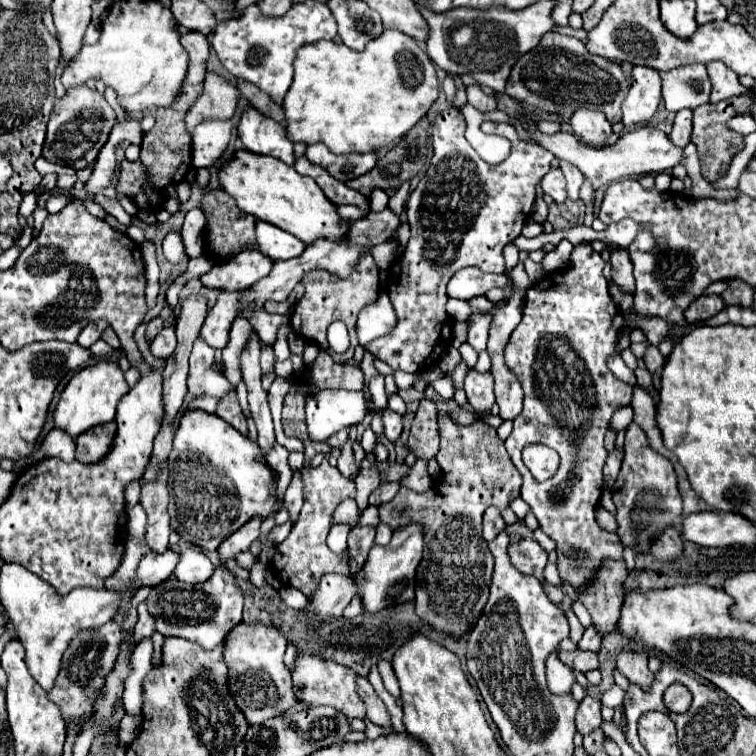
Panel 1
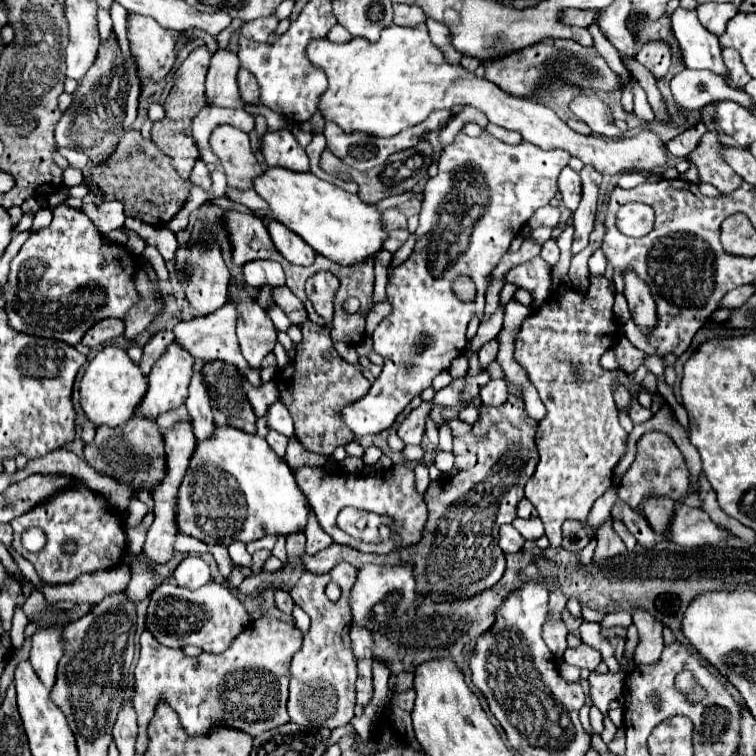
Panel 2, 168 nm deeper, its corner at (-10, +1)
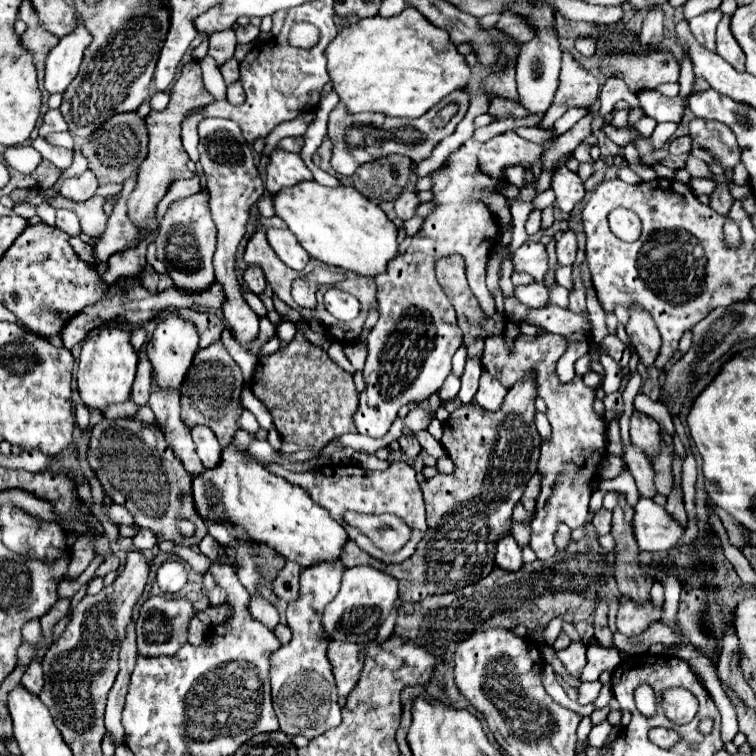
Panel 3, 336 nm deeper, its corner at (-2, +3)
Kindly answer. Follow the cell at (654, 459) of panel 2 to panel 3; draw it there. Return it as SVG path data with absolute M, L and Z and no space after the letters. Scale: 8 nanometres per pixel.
M636 410L630 420L630 438L632 438L632 444L636 444L636 448L640 448L642 452L648 452L650 462L656 458L656 452L660 452L662 448L660 424L654 418Z

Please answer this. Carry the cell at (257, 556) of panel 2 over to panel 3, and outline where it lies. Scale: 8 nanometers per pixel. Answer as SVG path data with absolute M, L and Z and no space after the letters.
M250 596L250 616L258 622L262 622L266 628L274 630L274 626L278 624L280 616L278 616L278 610L264 598L264 596Z

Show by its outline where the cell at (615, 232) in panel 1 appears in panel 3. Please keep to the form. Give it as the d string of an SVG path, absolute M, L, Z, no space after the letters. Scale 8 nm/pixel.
M616 208L608 214L608 224L612 232L626 242L632 242L640 236L640 218L628 208Z

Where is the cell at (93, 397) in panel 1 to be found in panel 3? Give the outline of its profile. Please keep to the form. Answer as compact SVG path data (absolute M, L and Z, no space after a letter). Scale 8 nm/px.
M104 326L100 332L92 334L84 344L80 352L80 364L78 364L78 392L82 402L90 410L104 412L106 406L128 402L132 396L132 384L136 374L138 354L130 346L130 332L122 330L118 326Z

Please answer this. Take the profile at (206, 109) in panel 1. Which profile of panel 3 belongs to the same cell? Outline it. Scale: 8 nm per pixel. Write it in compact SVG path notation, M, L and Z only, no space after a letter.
M224 30L224 32L214 32L210 36L210 46L208 46L208 56L216 60L216 66L222 66L228 58L234 56L236 50L236 36L234 30Z

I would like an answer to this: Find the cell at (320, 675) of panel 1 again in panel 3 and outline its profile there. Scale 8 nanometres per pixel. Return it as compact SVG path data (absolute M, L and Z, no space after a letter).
M340 558L320 562L300 572L300 592L294 602L288 604L286 618L292 630L292 640L278 648L270 656L270 680L272 680L272 700L274 710L280 720L280 730L290 736L306 736L308 740L324 734L326 730L342 722L342 710L338 704L336 680L332 664L328 660L328 632L322 626L322 614L326 604L340 590L340 580L344 576L344 564Z

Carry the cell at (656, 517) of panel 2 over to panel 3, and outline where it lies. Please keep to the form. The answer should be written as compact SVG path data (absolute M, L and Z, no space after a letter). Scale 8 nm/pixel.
M634 446L626 448L626 464L636 480L638 492L646 498L654 498L656 496L656 488L654 488L654 472L652 472L652 464L648 462L648 458Z

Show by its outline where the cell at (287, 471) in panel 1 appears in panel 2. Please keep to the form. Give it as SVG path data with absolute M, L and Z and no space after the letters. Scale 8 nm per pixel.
M270 430L268 432L268 436L266 436L266 442L270 444L270 448L282 458L284 454L286 454L286 444L288 444L288 438L284 436L284 434L278 434L278 432L274 432L274 430Z

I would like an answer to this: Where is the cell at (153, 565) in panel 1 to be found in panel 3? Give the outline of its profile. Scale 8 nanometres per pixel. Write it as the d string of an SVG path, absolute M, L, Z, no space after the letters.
M32 660L32 662L28 664L24 676L22 676L22 684L24 684L32 694L38 694L38 692L42 690L42 686L44 686L44 678L42 678L42 676L44 676L44 674L42 674L40 662Z

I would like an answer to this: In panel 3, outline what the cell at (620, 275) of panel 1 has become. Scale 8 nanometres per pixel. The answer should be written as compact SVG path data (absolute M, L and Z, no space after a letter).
M632 304L632 308L628 308L628 312L630 312L630 320L626 324L628 340L636 348L640 362L644 366L652 366L652 362L656 360L656 354L660 350L660 332L658 332L652 316L648 316L648 312L644 312L642 308L636 308L636 304Z

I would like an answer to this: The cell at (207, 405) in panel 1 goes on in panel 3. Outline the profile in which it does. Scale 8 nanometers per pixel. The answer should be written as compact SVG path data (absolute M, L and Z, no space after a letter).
M122 402L122 404L110 404L104 410L106 418L130 418L132 414L136 414L140 410L140 406L136 402Z

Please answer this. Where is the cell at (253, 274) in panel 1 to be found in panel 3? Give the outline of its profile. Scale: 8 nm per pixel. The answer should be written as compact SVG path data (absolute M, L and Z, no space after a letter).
M256 264L248 266L248 270L244 272L244 282L246 282L246 288L254 294L262 294L266 288L266 276L264 276L262 268Z

